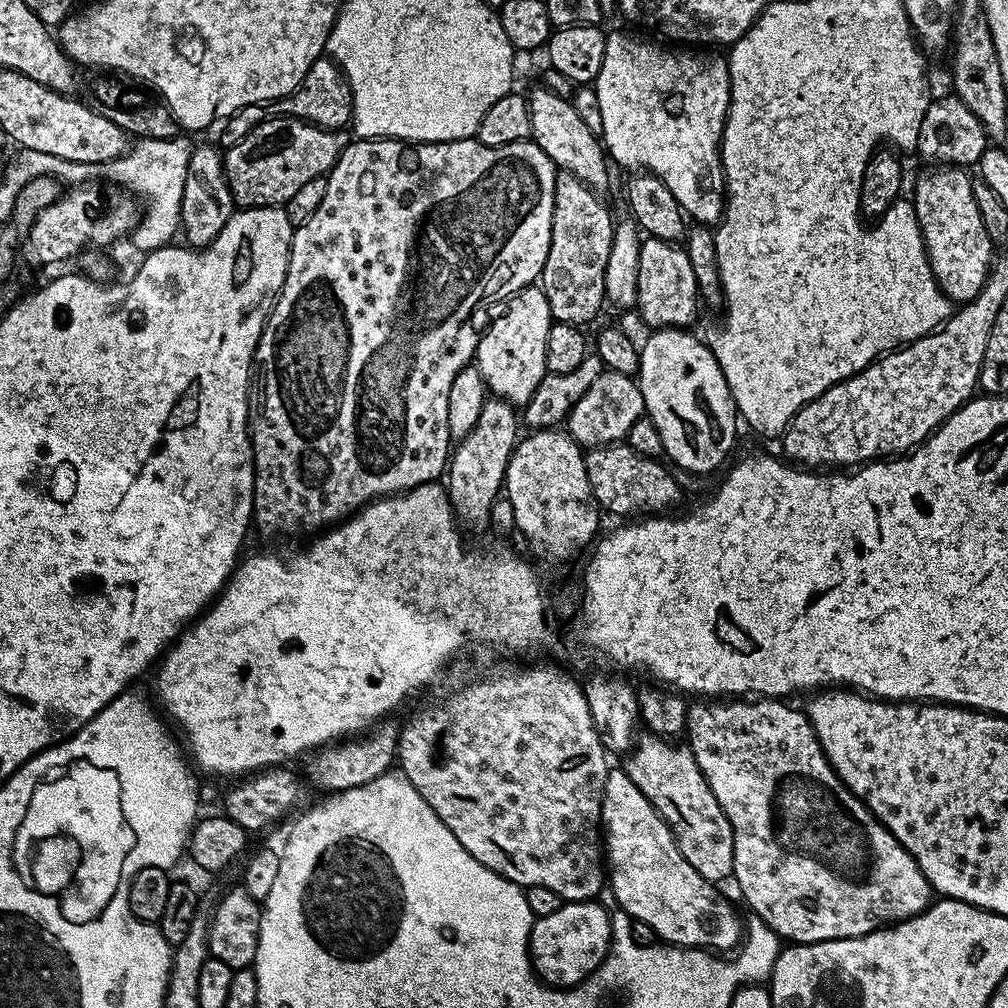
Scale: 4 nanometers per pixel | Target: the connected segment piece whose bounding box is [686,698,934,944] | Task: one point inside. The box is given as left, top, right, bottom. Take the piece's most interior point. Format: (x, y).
(814, 863)

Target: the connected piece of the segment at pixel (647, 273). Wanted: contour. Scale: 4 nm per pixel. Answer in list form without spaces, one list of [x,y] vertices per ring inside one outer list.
[[[653,236],[641,239],[640,253],[638,254],[638,298],[635,311],[649,324],[649,329],[662,328],[687,329],[688,323],[696,316],[698,305],[698,289],[694,278],[694,266],[690,266],[687,248],[671,240],[659,240]]]

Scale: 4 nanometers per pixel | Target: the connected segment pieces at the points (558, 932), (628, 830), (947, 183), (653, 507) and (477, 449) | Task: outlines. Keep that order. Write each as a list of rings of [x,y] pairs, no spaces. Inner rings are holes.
[[[596,900],[561,903],[554,914],[535,917],[528,939],[532,970],[549,988],[574,988],[589,979],[608,959],[612,946],[612,918]]]
[[[623,767],[611,769],[606,778],[604,797],[600,807],[600,819],[606,825],[606,864],[610,869],[610,888],[612,896],[617,900],[619,911],[626,913],[633,920],[646,922],[656,931],[661,941],[681,948],[702,948],[727,953],[728,936],[739,937],[742,932],[742,920],[736,908],[719,892],[717,885],[711,880],[702,878],[686,858],[682,858],[680,847],[672,836],[668,824],[650,806],[648,799],[630,782]]]
[[[936,166],[928,171],[932,172],[916,180],[916,201],[914,201],[918,226],[924,239],[924,249],[934,278],[944,295],[953,302],[967,302],[979,294],[992,270],[994,245],[986,234],[986,226],[982,226],[982,214],[978,214],[978,202],[974,202],[973,177],[967,176],[964,173],[967,171],[960,166]]]
[[[621,442],[618,444],[604,444],[597,448],[589,449],[584,455],[584,461],[586,462],[586,472],[587,477],[590,481],[591,490],[594,492],[595,500],[601,506],[601,509],[605,513],[612,513],[616,516],[628,516],[624,518],[632,518],[634,514],[642,514],[641,516],[657,515],[662,514],[672,510],[682,498],[682,490],[677,482],[677,480],[660,464],[661,461],[654,459],[653,457],[643,456],[640,452],[636,452],[630,447],[626,442]]]
[[[495,398],[485,399],[478,422],[451,449],[446,469],[446,487],[457,521],[465,529],[489,527],[492,503],[502,494],[506,466],[518,443],[516,436],[518,412],[513,405]]]

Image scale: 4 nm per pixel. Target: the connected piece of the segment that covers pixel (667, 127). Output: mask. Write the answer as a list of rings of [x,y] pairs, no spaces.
[[[608,32],[605,37],[606,52],[603,54],[602,68],[599,76],[594,82],[596,88],[596,104],[598,106],[598,116],[600,118],[600,136],[607,155],[611,161],[626,167],[636,168],[632,170],[647,170],[653,176],[662,178],[666,186],[674,193],[674,198],[685,213],[695,222],[715,225],[722,217],[726,203],[726,185],[724,182],[724,168],[720,160],[720,140],[724,135],[724,126],[728,116],[729,102],[732,100],[732,80],[729,78],[728,61],[722,55],[710,54],[708,50],[683,50],[673,48],[670,50],[652,42],[628,34],[626,32]]]

